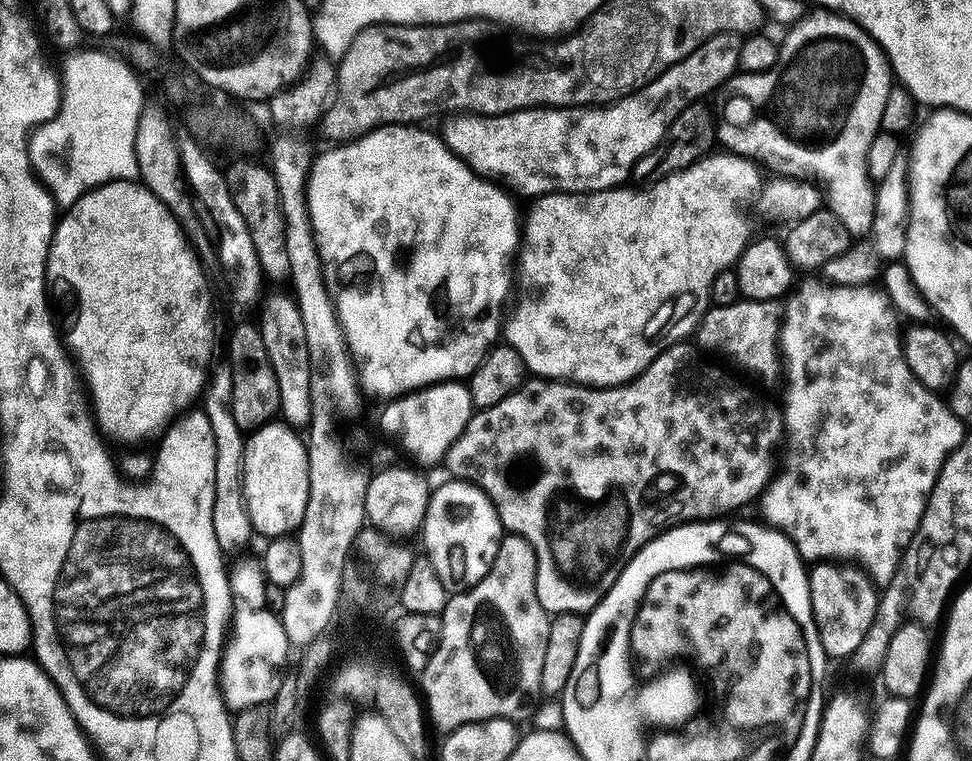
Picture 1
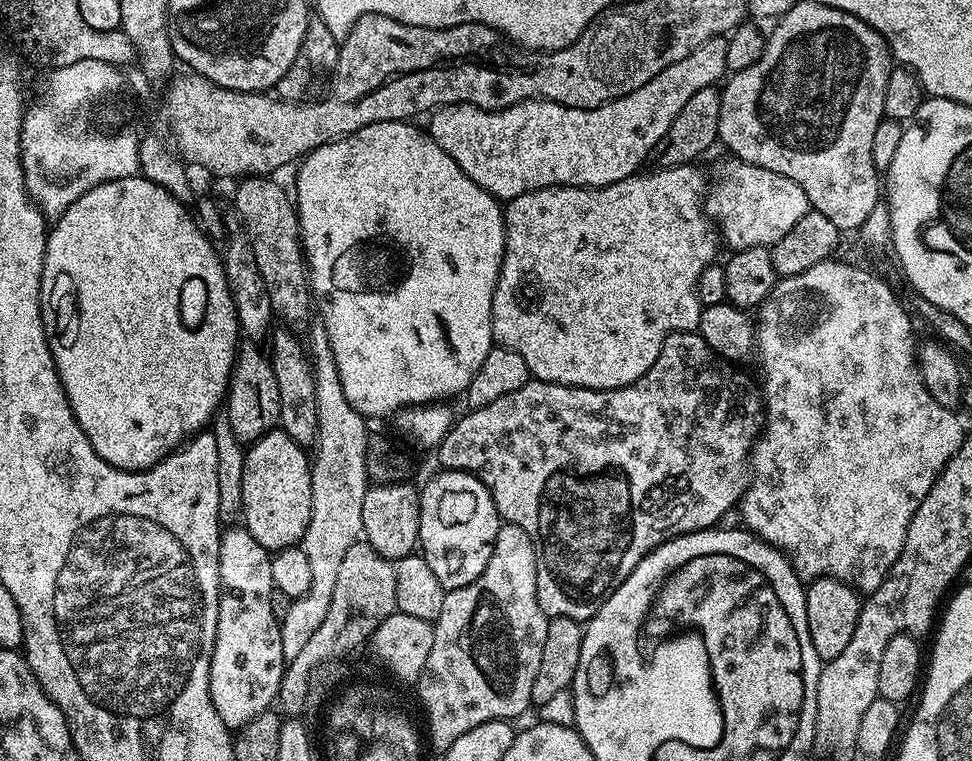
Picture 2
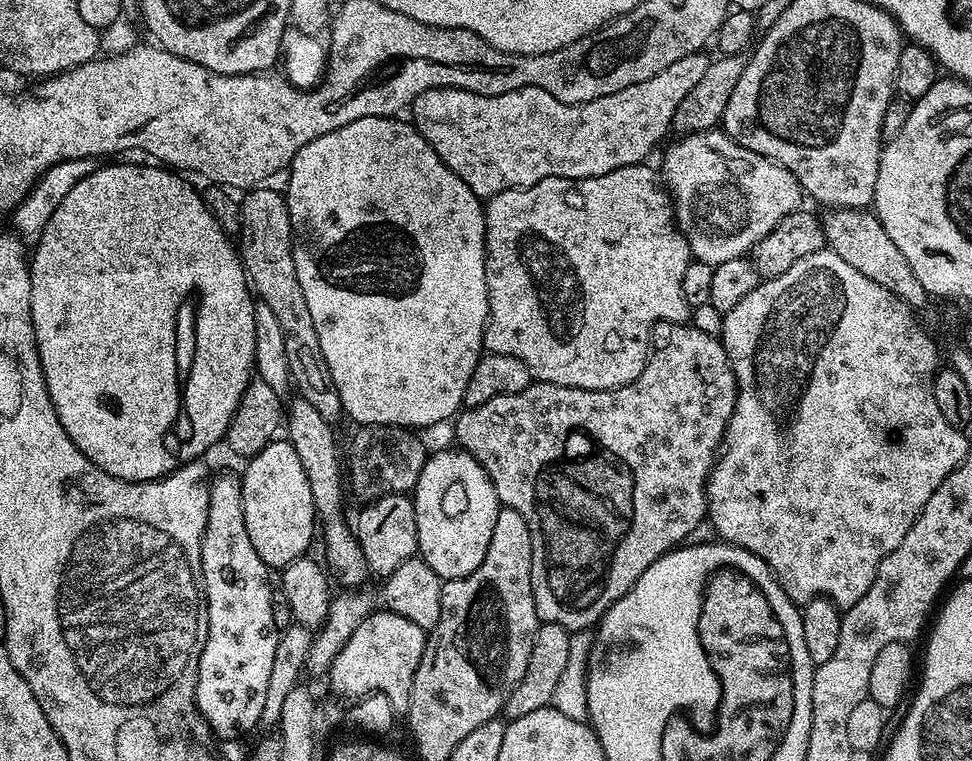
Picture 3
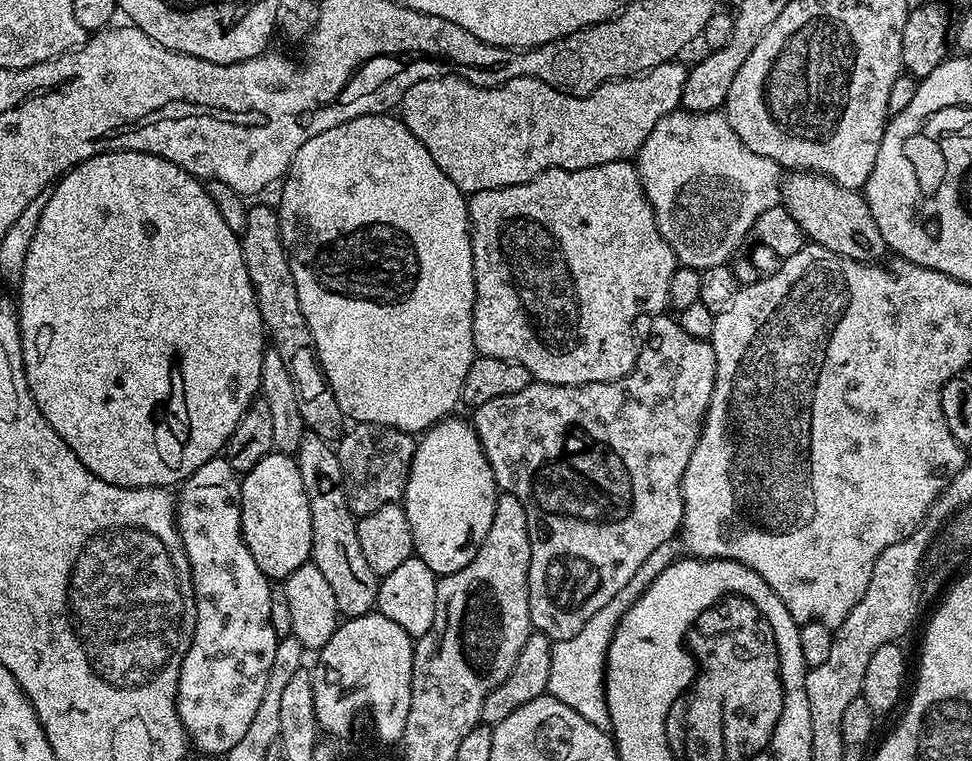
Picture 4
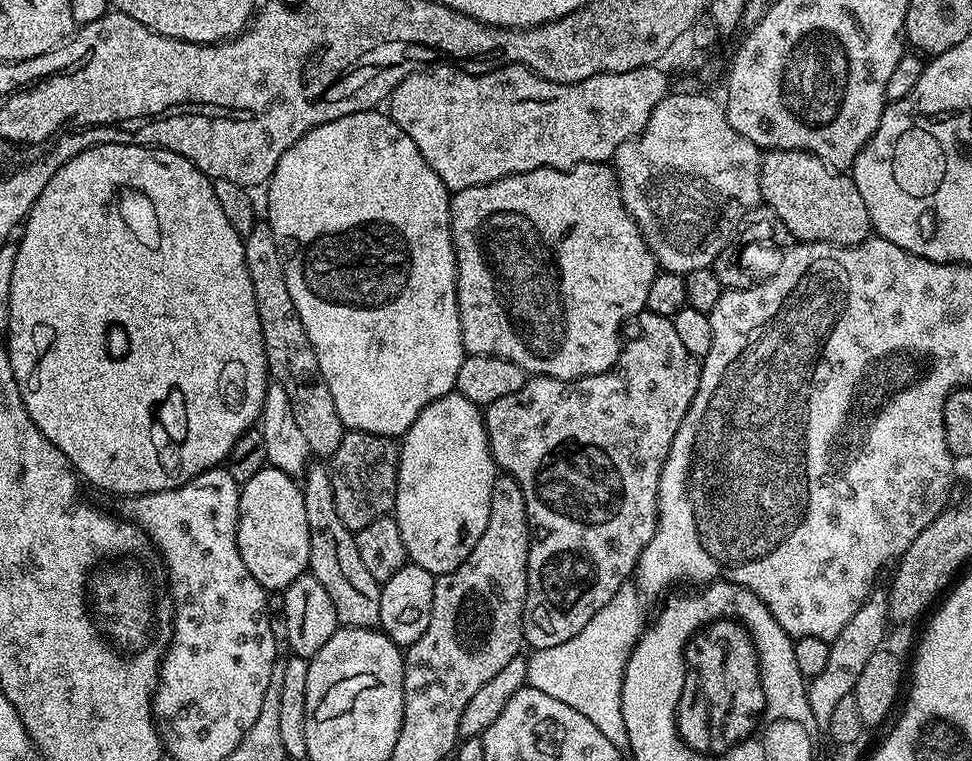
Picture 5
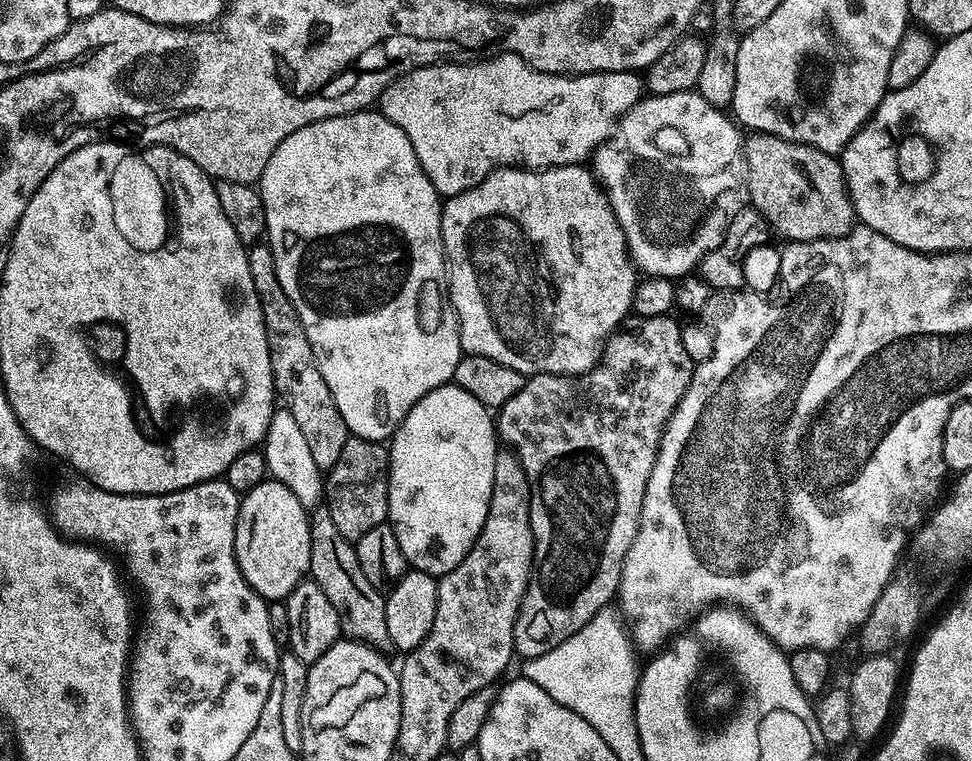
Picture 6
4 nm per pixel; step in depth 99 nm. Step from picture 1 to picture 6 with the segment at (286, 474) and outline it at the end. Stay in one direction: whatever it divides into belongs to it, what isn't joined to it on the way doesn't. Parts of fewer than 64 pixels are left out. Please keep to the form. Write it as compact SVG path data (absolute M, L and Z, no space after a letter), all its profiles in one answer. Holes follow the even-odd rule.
M269 478L243 493L236 519L236 561L250 587L269 602L287 601L289 594L309 575L310 512L282 482Z

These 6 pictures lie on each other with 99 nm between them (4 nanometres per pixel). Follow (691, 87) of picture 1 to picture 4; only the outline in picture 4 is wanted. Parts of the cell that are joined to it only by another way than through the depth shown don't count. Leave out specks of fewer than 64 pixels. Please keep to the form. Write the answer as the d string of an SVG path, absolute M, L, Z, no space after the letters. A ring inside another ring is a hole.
M680 62L660 64L639 76L607 80L588 96L568 96L557 88L546 86L538 78L514 78L496 88L479 88L460 76L435 76L414 82L398 105L399 119L430 150L430 158L438 162L438 170L465 194L505 188L530 182L547 168L593 168L606 162L627 160L646 142L650 130L666 114L680 108L682 90L686 86L688 68Z

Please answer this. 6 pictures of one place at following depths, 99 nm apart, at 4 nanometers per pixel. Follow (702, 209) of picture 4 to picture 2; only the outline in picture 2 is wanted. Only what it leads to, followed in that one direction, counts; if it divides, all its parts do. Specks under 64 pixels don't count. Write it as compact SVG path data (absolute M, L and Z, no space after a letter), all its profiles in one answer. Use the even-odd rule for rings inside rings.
M728 158L728 161L720 168L720 185L709 191L706 196L706 211L713 221L718 225L719 235L729 244L729 249L739 250L741 248L768 248L776 244L802 218L810 211L810 205L802 186L782 174L774 174L762 166L747 164L745 160Z

